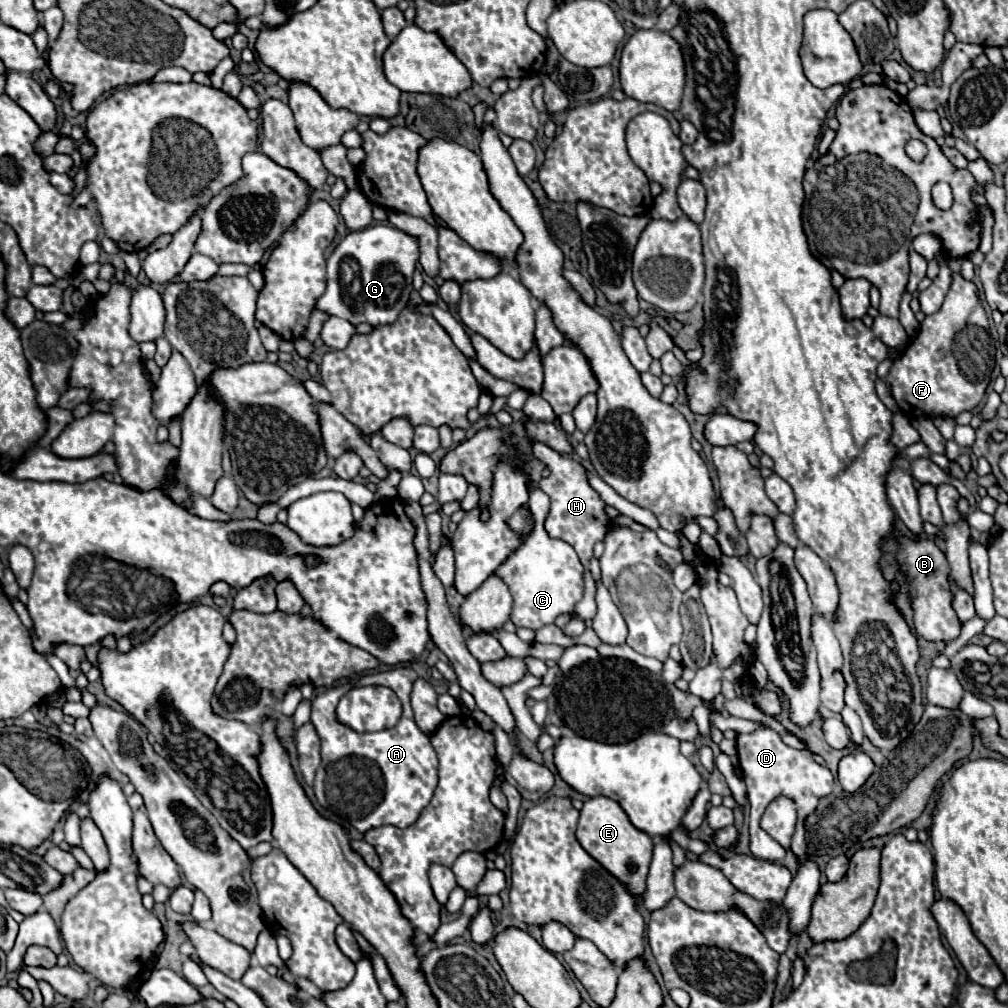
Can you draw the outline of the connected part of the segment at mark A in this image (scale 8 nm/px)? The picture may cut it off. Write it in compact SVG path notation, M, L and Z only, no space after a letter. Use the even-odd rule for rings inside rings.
M395 667L383 673L363 675L355 687L383 685L395 691L403 705L403 715L399 723L385 731L357 733L337 719L337 703L349 693L351 683L329 689L311 705L311 723L321 739L321 765L315 775L315 797L321 807L339 813L347 823L351 823L359 833L367 833L373 827L393 825L409 827L417 821L421 811L429 805L433 791L437 787L437 755L431 747L431 739L415 725L413 711L409 705L411 687L417 675L413 669ZM373 815L375 819L369 819Z

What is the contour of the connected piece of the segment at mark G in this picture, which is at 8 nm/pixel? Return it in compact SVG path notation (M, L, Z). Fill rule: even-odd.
M375 225L351 231L327 259L327 291L319 297L315 309L341 317L353 325L389 325L409 301L417 259L419 247L415 237L401 229Z

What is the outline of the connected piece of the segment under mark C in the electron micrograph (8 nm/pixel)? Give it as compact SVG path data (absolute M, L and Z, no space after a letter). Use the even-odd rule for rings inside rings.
M541 489L531 491L529 509L535 517L535 527L531 535L505 563L497 567L495 575L503 579L511 591L511 621L515 623L515 627L527 627L537 631L549 623L555 623L559 615L575 611L575 605L583 597L583 565L569 543L557 541L549 537L549 533L545 533L543 521L549 513L549 497Z

